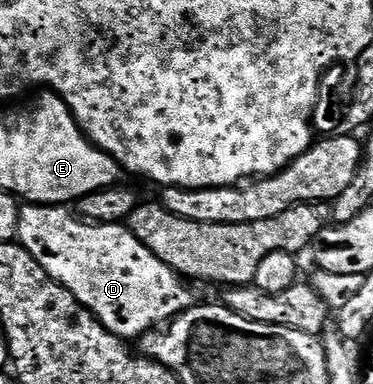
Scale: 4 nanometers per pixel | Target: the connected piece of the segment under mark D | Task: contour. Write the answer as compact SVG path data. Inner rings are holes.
M24 203L16 237L54 281L74 293L77 301L119 339L139 340L152 328L197 306L198 299L184 287L184 276L149 255L146 245L124 223L85 221L64 205Z

